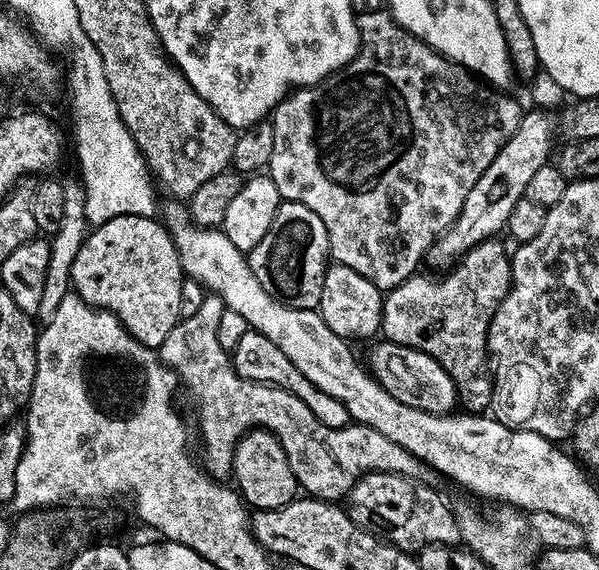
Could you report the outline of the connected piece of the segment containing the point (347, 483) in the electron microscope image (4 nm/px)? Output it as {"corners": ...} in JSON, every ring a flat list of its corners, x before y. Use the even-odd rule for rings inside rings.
{"corners":[[204,296,201,307,193,315,182,318,179,324,173,327,173,331,169,331,169,339,165,339,165,343,161,343,157,350,160,361,175,372,182,388,184,385,195,400,195,409,199,412,199,437,203,440,201,464,212,477,227,479,232,476,231,464,235,454,235,444,253,428,267,429,279,440,302,492,322,501,335,503,346,498,351,488,366,473,396,473,402,477,416,479,428,476,429,470,423,462,418,461,409,451,405,451,405,447,393,443,393,439,385,439,381,431,373,431,373,427,358,423,348,423,345,427,336,429,325,427,325,423,318,421,313,411,309,411,309,407,301,403,301,399,297,399,297,395,279,389,275,385,263,385,259,381,245,379,235,369,228,350,223,349,221,342,217,340,217,319,221,319,224,308,220,297]]}

